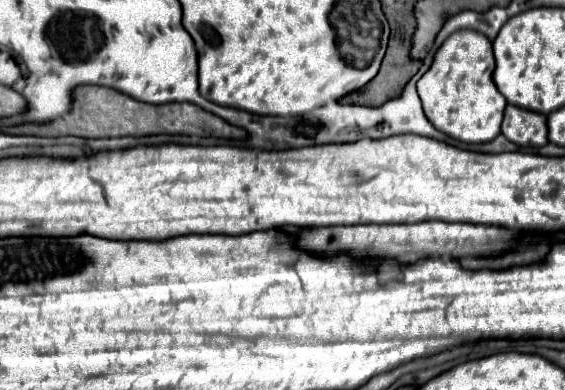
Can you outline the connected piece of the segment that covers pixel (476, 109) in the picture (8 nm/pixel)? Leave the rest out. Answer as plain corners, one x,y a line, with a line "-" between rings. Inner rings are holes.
459,30
451,34
437,50
431,68
417,82
425,116
443,134
467,142
491,142
501,132
505,98
493,82
495,58
491,40
475,30

